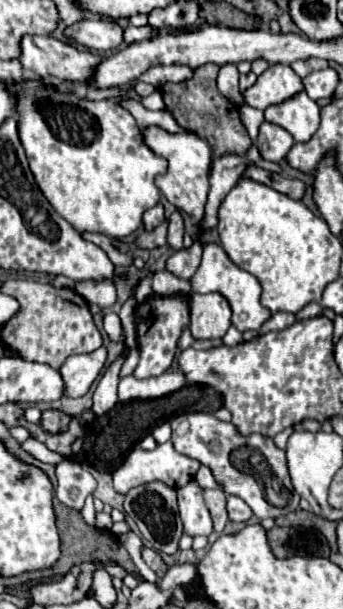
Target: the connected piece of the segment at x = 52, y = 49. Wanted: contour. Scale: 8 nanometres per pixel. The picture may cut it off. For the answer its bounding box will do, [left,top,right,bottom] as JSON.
[20,36,102,82]

